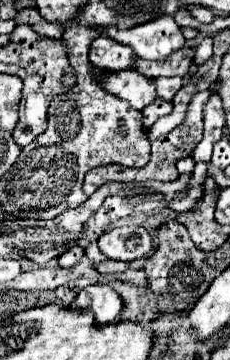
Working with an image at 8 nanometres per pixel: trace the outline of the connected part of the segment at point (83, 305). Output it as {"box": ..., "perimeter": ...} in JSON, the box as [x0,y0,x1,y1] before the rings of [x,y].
{"box":[73,283,123,327],"perimeter":[[[99,283],[81,289],[73,305],[79,311],[91,311],[95,315],[97,327],[107,327],[115,323],[123,307],[117,291],[113,291],[109,285],[99,285]]]}

